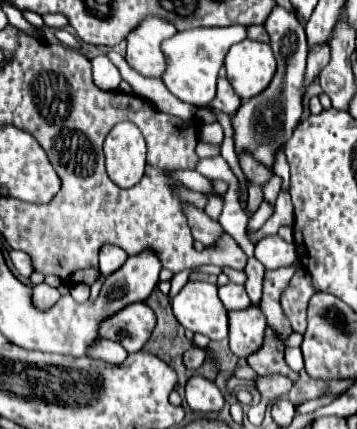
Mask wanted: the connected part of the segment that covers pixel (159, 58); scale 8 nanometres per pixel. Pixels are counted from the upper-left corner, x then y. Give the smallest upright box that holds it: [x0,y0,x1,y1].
[126,18,178,78]

